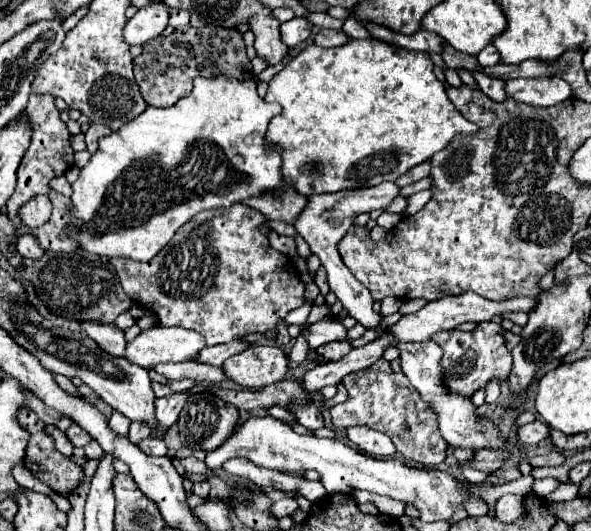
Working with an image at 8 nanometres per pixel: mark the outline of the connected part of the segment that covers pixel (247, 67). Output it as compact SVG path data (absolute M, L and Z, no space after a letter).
M184 25L174 29L168 37L160 35L148 41L142 55L134 59L134 79L144 101L152 107L170 107L192 91L194 77L216 77L220 73L240 81L254 77L244 39L236 29L194 29L192 25Z

